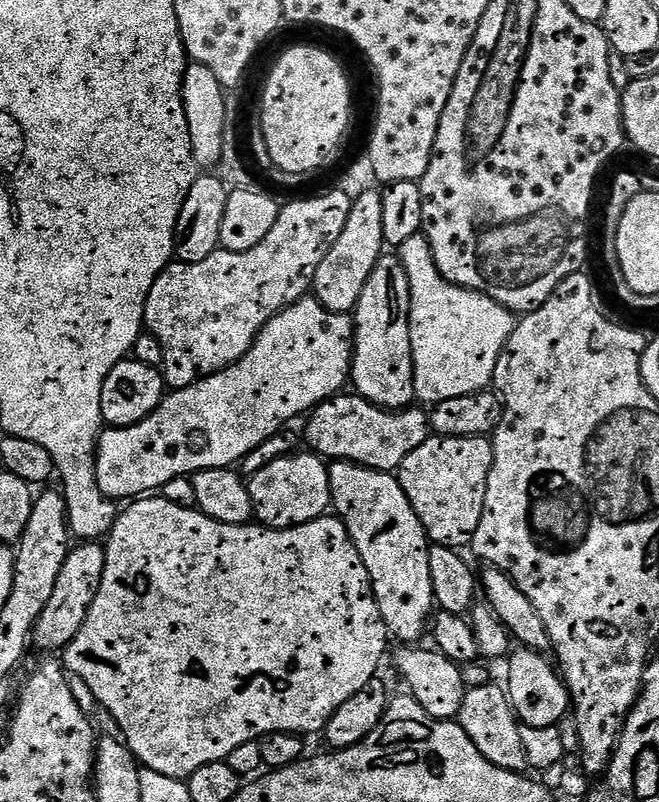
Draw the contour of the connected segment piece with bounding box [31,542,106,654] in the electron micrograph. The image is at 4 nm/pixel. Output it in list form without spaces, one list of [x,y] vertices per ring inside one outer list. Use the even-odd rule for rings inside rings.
[[[80,542],[69,551],[66,562],[62,562],[62,570],[58,574],[58,583],[54,585],[54,594],[50,594],[50,602],[46,602],[46,610],[38,618],[38,622],[32,631],[31,643],[36,644],[44,651],[44,654],[52,654],[57,650],[68,647],[68,643],[82,630],[82,622],[86,622],[90,606],[98,594],[98,586],[102,586],[102,574],[106,570],[106,554],[104,544],[100,542]]]

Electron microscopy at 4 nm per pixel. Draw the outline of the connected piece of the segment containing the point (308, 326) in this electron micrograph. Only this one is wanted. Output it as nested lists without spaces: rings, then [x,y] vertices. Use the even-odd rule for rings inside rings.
[[[309,294],[304,299],[289,304],[277,316],[270,318],[270,322],[266,322],[250,350],[238,363],[190,386],[169,391],[164,401],[146,419],[134,426],[105,427],[96,442],[98,490],[102,490],[102,494],[110,500],[128,502],[133,498],[159,493],[166,482],[179,476],[191,477],[194,472],[239,465],[244,457],[262,446],[266,438],[287,429],[291,425],[288,423],[295,416],[303,417],[325,400],[345,391],[344,383],[349,383],[352,374],[355,338],[353,317],[326,310],[315,295]]]

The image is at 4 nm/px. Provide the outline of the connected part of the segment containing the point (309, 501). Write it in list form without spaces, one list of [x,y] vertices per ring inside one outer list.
[[[311,451],[302,452],[270,462],[270,466],[258,470],[248,480],[255,519],[265,528],[302,526],[314,522],[332,508],[329,465]]]

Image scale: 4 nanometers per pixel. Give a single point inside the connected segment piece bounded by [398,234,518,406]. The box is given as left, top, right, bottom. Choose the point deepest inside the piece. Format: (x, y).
(457, 335)

